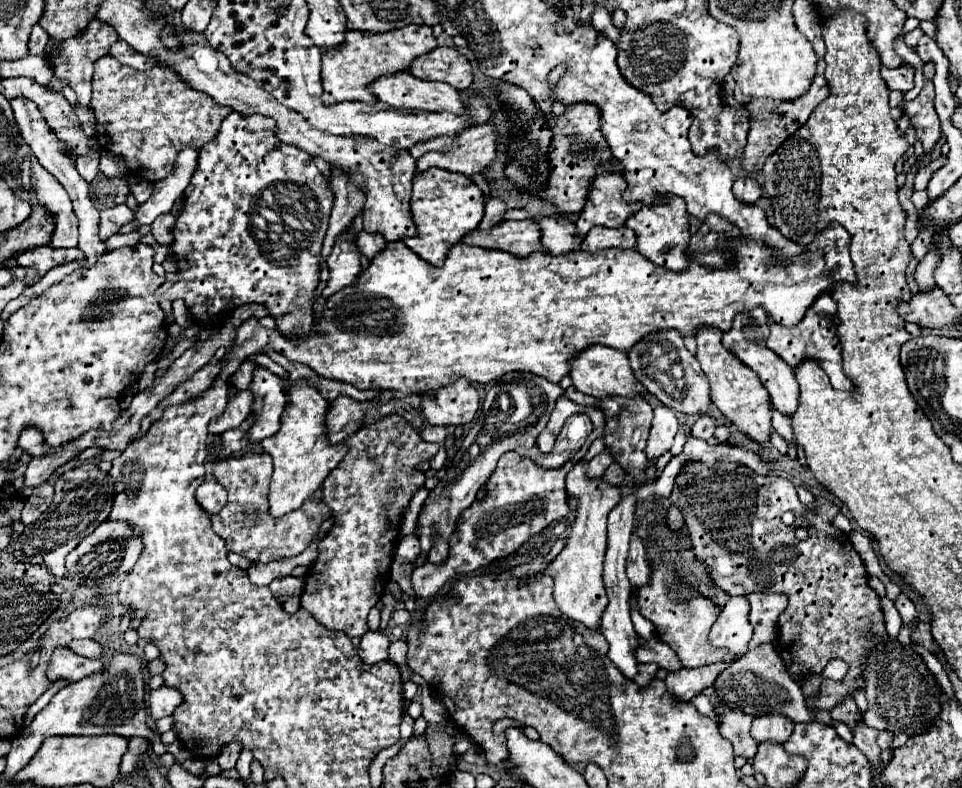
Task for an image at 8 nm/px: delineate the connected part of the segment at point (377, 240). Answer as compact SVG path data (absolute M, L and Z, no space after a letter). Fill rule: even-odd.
M365 230L357 234L355 242L357 242L359 252L363 252L367 258L373 258L373 254L383 250L383 246L385 246L385 238L381 234L369 234Z

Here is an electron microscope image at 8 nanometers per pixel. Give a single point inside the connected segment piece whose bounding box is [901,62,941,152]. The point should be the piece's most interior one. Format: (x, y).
(922, 116)

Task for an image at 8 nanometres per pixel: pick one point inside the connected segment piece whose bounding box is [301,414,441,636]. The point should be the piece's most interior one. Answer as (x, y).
(368, 493)

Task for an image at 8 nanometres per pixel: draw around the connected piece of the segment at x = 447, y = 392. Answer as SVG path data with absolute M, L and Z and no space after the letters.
M459 378L453 384L421 394L421 412L429 424L449 426L467 424L473 420L479 408L479 394L467 378Z

